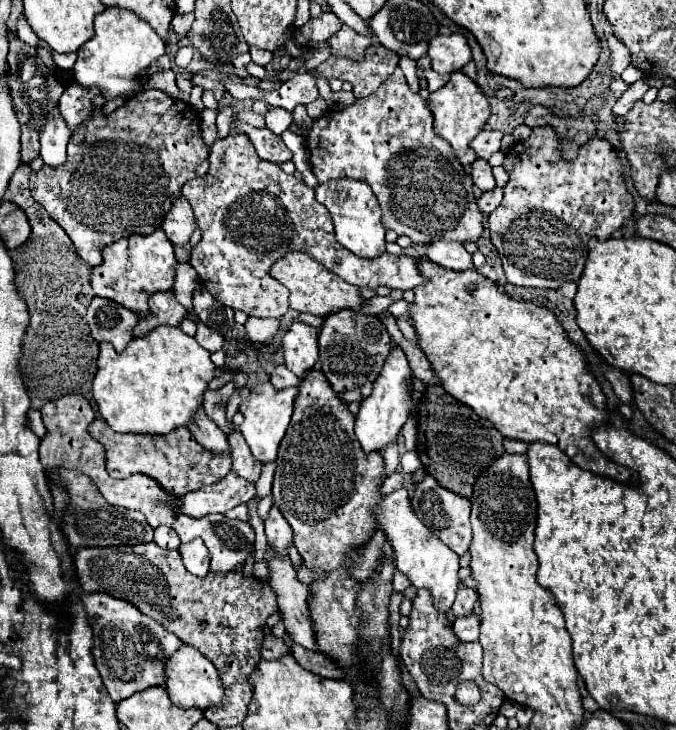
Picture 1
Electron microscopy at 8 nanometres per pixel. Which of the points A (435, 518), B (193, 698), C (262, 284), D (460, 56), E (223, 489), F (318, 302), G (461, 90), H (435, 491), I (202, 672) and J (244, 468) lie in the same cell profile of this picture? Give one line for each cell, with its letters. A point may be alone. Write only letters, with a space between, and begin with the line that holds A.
A H
B I
C
D
E
F
G
J

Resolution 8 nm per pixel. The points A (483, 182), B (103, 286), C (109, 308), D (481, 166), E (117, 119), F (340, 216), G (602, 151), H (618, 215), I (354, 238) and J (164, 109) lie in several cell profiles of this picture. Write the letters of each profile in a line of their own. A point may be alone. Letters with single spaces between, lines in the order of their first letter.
A D
B
C
E J
F I
G H

